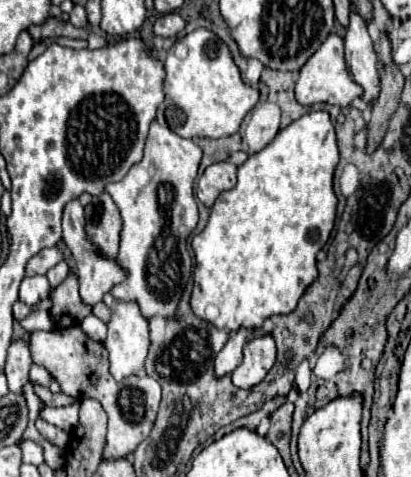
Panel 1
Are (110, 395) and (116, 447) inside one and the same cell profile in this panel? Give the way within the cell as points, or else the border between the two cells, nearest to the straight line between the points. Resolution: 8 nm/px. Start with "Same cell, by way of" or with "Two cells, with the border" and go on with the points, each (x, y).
Same cell, by way of (114, 421)

